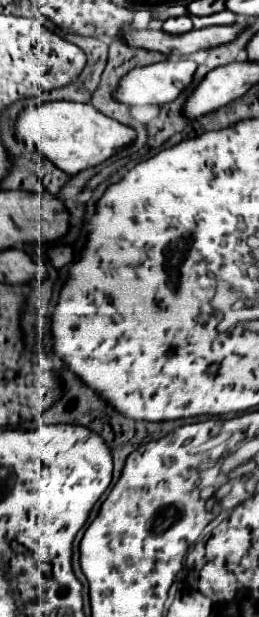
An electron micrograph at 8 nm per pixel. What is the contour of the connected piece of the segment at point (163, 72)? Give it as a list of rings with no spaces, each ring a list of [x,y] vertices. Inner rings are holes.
[[[168,59],[162,63],[154,63],[148,67],[138,67],[134,71],[130,71],[122,81],[118,91],[114,93],[114,97],[124,103],[124,105],[148,105],[148,103],[156,103],[156,105],[164,105],[174,101],[194,79],[196,73],[196,63],[188,61],[188,59]]]

